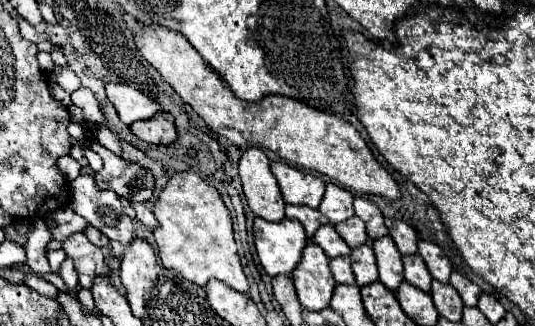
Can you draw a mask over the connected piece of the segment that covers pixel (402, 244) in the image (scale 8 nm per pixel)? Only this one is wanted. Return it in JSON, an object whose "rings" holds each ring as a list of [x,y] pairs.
{"rings":[[[387,219],[387,229],[389,229],[389,235],[393,237],[397,249],[401,251],[401,255],[411,255],[411,253],[417,253],[417,233],[411,225],[403,223],[403,221],[397,221],[397,219]]]}

